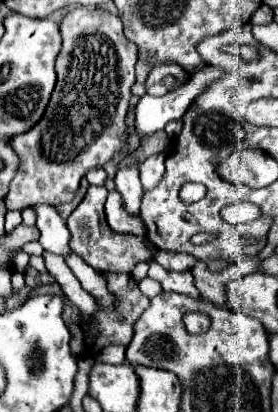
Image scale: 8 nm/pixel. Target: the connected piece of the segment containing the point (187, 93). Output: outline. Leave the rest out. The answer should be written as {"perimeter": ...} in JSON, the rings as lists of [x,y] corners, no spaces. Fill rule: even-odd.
{"perimeter":[[[207,66],[201,72],[195,72],[189,82],[185,82],[181,88],[155,98],[145,94],[139,104],[137,104],[137,132],[141,136],[153,134],[157,130],[163,130],[167,122],[171,120],[181,120],[185,110],[219,78],[223,78],[225,72],[223,68],[217,66]]]}

